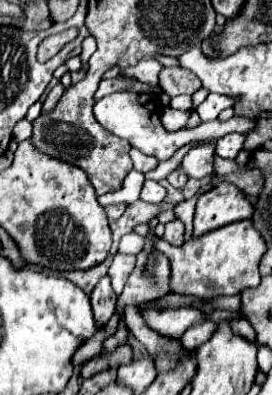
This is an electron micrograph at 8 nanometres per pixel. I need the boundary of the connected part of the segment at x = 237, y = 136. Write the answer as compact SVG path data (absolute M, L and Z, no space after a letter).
M228 133L216 141L216 153L224 159L236 159L238 151L242 149L244 139L246 137L242 133Z

